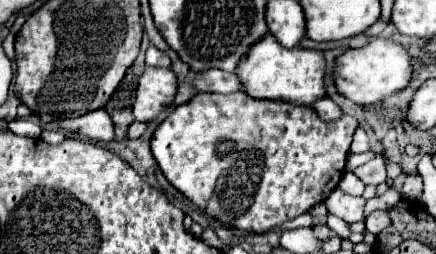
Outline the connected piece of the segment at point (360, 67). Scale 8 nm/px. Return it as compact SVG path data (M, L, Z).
M374 37L360 49L348 49L336 61L336 87L346 99L358 105L380 103L382 99L400 93L402 89L406 89L406 85L410 85L412 77L414 67L408 49L384 37Z

